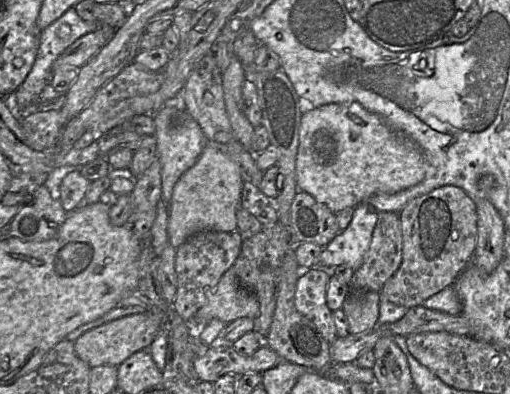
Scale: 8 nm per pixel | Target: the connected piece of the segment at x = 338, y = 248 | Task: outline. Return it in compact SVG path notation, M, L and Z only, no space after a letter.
M369 205L355 207L350 224L323 247L316 267L333 270L336 266L346 265L355 271L361 266L370 248L375 225L384 212L378 210L376 213L376 209L371 211Z

